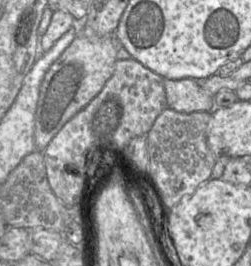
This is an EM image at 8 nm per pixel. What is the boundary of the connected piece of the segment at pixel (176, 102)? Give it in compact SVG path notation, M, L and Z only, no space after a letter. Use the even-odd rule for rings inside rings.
M192 78L164 79L167 106L181 113L211 112L215 108L214 96L208 94Z

